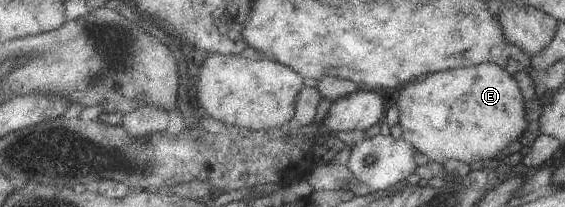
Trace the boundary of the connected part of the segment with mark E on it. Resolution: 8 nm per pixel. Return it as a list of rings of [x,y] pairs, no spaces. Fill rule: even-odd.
[[[480,63],[468,67],[456,67],[427,74],[420,82],[406,83],[396,94],[396,106],[399,112],[401,138],[424,154],[429,161],[444,163],[448,159],[456,159],[463,163],[474,163],[477,160],[496,158],[498,154],[528,126],[524,100],[516,80],[502,68],[492,63]]]

